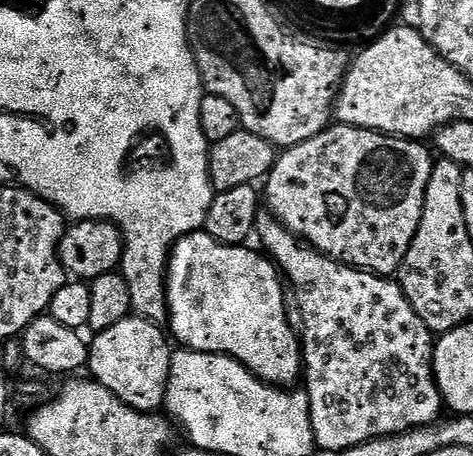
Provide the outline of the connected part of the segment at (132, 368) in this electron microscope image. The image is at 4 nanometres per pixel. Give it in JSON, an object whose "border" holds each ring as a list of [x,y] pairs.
{"border":[[[132,314],[109,330],[94,333],[95,341],[89,344],[89,372],[95,383],[136,411],[152,414],[164,407],[173,351],[172,345],[167,345],[168,333],[155,324],[154,319],[142,320]]]}

